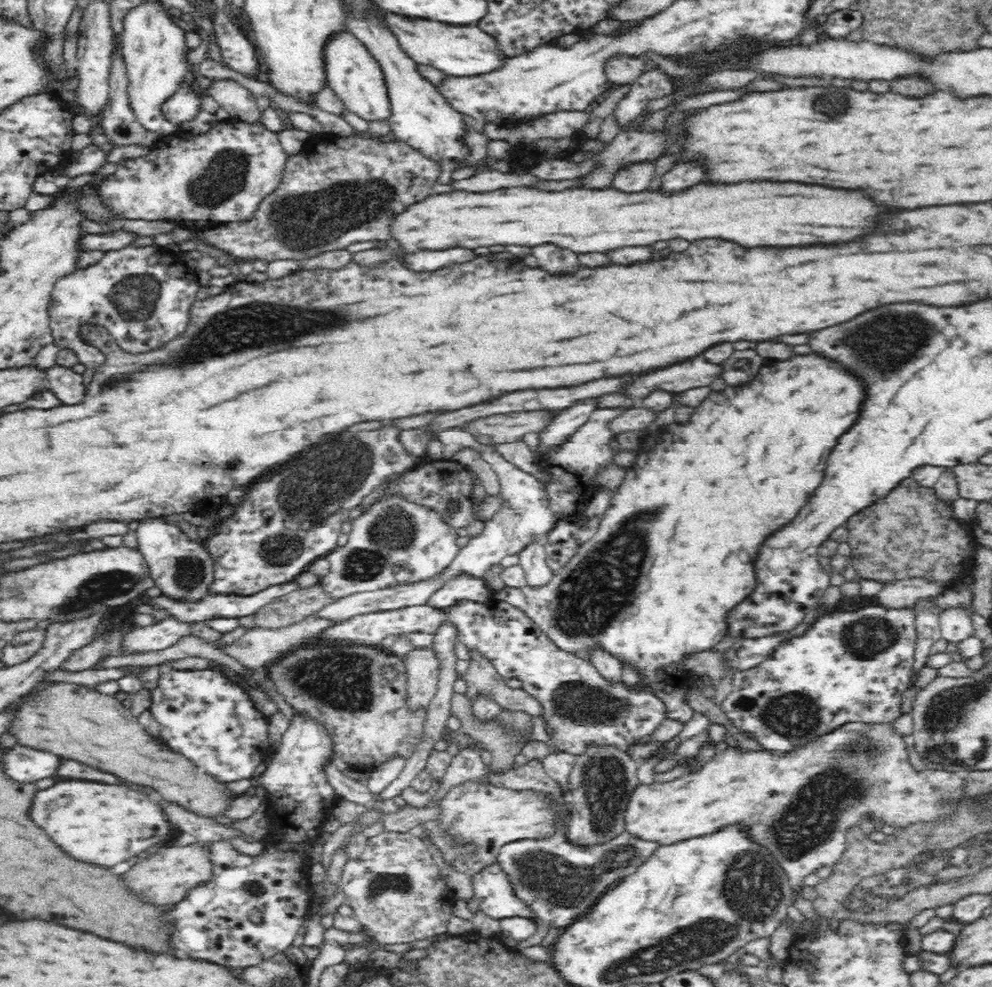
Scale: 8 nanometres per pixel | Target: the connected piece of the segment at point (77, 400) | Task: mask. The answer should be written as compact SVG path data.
M58 363L46 370L44 387L52 391L62 401L62 404L68 404L68 406L82 404L86 396L86 384L84 384L82 374L72 370L72 367Z

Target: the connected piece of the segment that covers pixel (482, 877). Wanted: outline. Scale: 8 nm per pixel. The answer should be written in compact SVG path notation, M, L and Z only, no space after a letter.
M498 861L478 869L471 879L478 906L486 916L499 921L516 916L537 919L536 911L518 897L510 876Z

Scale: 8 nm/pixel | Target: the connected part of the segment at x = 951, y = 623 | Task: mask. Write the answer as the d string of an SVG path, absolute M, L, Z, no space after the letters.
M962 607L945 608L939 616L941 638L946 642L962 642L974 634L972 619Z

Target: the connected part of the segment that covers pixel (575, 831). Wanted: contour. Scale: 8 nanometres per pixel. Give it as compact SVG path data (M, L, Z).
M612 746L592 747L588 748L586 754L576 755L576 764L572 768L572 774L570 774L570 788L562 796L571 814L565 828L565 837L568 842L580 848L601 846L626 831L625 814L628 798L631 792L639 786L636 775L638 767L639 762L632 759L626 751Z

